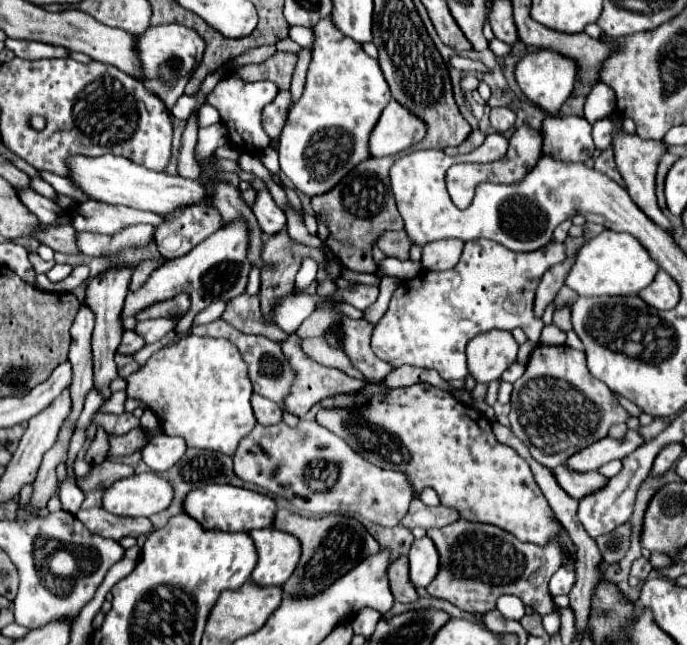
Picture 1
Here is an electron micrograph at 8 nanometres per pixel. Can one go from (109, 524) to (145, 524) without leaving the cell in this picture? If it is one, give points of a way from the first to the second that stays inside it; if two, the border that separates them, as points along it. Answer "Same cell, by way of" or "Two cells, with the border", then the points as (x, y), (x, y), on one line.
Same cell, by way of (126, 528)

